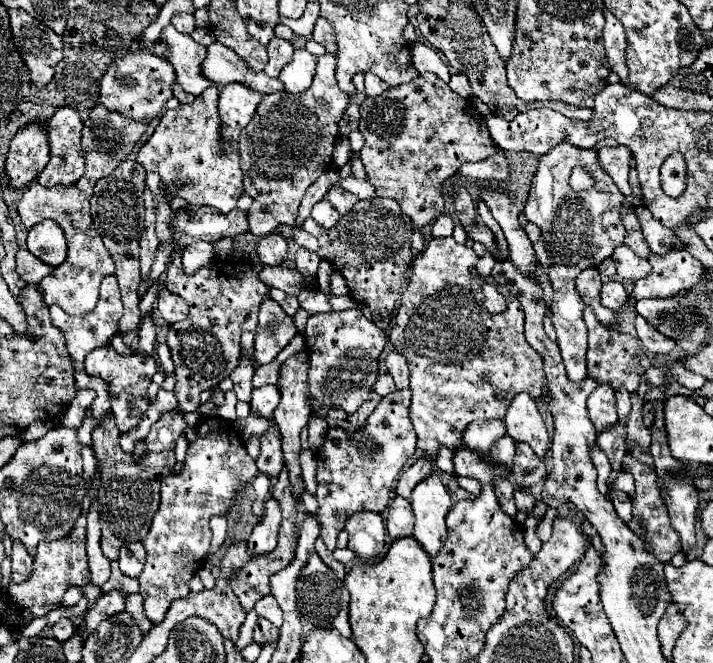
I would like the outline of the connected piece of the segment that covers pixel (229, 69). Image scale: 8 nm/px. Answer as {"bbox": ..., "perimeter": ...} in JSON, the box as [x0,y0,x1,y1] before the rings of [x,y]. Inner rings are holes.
{"bbox":[202,43,284,93],"perimeter":[[[214,43],[208,47],[204,65],[202,65],[202,73],[208,81],[214,81],[220,87],[224,87],[232,81],[238,81],[238,83],[244,83],[262,93],[274,93],[274,91],[284,89],[284,85],[278,79],[268,77],[264,71],[254,73],[246,65],[246,61],[242,61],[232,49],[228,49],[222,43]]]}

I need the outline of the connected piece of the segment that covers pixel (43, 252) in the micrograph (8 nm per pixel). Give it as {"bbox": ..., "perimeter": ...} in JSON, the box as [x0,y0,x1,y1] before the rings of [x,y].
{"bbox":[28,221,66,265],"perimeter":[[[40,221],[28,233],[28,251],[46,265],[60,265],[66,259],[66,237],[54,221]]]}

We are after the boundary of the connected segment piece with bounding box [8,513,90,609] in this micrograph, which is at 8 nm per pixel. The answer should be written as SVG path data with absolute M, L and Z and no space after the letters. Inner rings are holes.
M82 513L76 519L76 525L72 527L72 533L68 533L68 537L60 537L60 541L42 541L38 545L36 555L34 555L32 575L26 581L22 581L20 585L14 585L14 581L10 581L10 585L8 585L10 599L22 609L28 609L34 605L60 609L62 595L66 593L66 589L70 585L86 585L86 581L90 581L84 539L86 539L86 513Z

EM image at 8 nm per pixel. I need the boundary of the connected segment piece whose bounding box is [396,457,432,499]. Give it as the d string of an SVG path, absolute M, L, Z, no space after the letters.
M428 457L418 459L414 465L410 465L410 467L402 473L400 481L396 483L396 493L400 493L402 497L410 499L410 493L412 493L414 485L416 485L418 481L422 481L426 475L430 475L430 471L432 471L432 461L430 461Z

